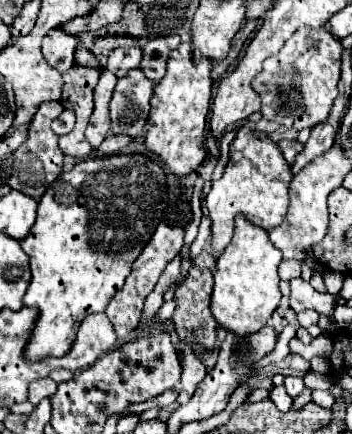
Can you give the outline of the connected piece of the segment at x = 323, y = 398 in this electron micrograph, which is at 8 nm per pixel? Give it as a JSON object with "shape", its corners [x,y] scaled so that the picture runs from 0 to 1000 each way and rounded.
{"shape":[[[889,901],[889,929],[940,942],[952,933],[952,910],[940,901]]]}

